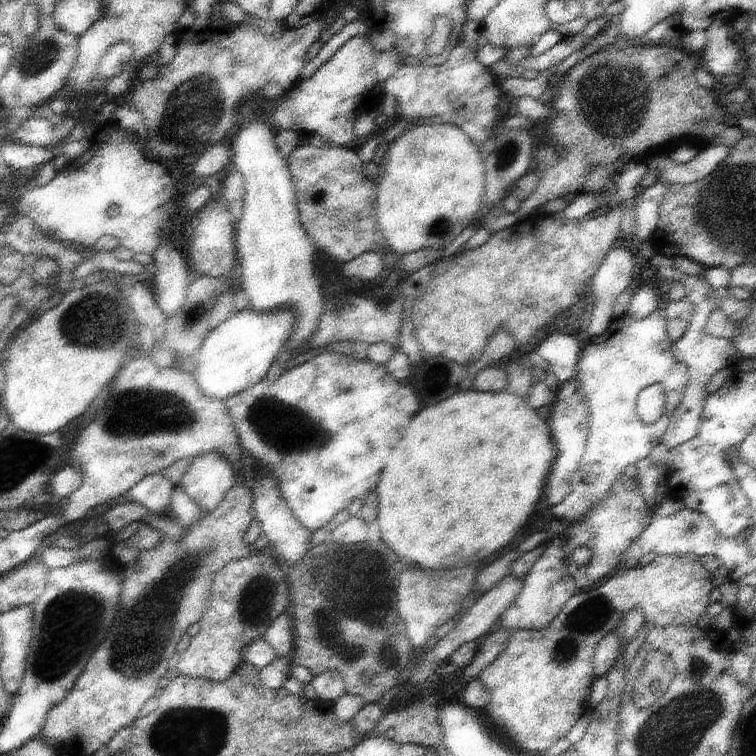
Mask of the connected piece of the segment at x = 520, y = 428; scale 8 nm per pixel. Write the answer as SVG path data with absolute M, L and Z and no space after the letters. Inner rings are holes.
M463 390L457 392L453 396L449 396L447 400L441 400L433 406L427 406L423 410L419 410L409 426L405 428L405 434L401 436L401 440L393 446L393 452L389 456L389 460L385 462L381 474L379 474L379 482L375 488L377 494L377 526L381 530L381 540L399 556L399 558L409 558L411 562L417 564L417 568L423 570L457 570L463 568L471 562L481 564L483 558L491 556L493 552L501 550L503 546L507 546L513 536L521 530L521 526L529 520L529 516L533 514L537 500L541 498L541 494L545 494L545 484L547 484L547 476L549 470L555 462L557 450L555 450L555 442L549 430L547 420L543 420L539 416L537 410L533 410L527 400L509 394L509 392L475 392L475 390Z

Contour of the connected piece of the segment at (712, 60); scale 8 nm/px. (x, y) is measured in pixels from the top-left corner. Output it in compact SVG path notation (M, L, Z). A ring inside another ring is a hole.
M715 20L711 26L705 26L705 36L707 40L701 50L701 62L713 78L737 76L745 70L747 64L729 36L729 22Z

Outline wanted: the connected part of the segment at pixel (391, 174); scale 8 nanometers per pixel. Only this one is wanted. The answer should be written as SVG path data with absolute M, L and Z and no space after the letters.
M429 120L427 126L411 126L405 134L397 136L387 152L387 164L383 166L383 176L377 178L377 200L375 214L381 236L385 238L393 254L405 256L421 248L447 248L455 236L465 228L481 220L483 200L485 200L485 160L479 148L453 124L441 124Z

